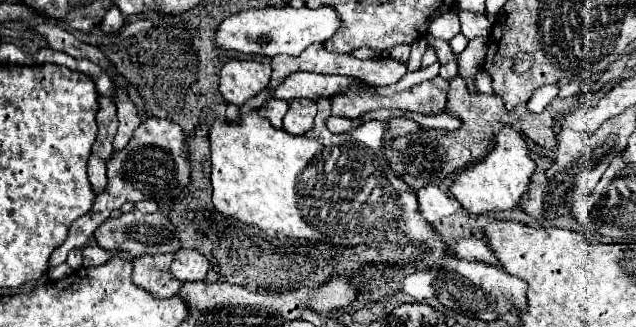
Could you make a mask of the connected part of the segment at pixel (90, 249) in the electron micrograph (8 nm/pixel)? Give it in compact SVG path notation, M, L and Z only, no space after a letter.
M86 246L82 250L82 256L84 256L84 268L90 268L90 266L100 266L102 262L110 260L114 256L114 252L102 250L100 246Z

